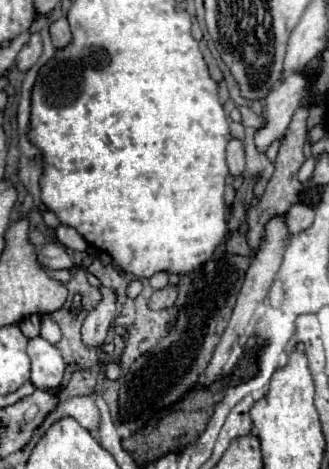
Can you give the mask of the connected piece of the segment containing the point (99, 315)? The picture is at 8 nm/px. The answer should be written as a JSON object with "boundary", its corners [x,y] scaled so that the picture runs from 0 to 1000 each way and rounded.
{"boundary":[[[267,584],[267,599],[277,608],[298,612],[310,623],[310,640],[298,648],[298,657],[286,657],[280,665],[267,665],[255,691],[249,691],[249,725],[267,733],[267,738],[310,738],[347,678],[353,678],[353,623],[340,614],[322,614],[307,608],[304,599]]]}

